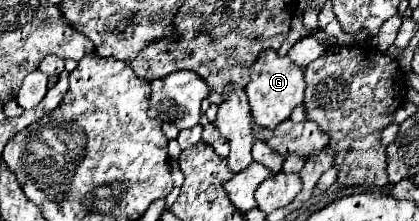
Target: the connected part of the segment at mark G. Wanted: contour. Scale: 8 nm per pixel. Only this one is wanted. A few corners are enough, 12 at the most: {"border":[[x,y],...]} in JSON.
{"border":[[264,51],[246,93],[256,125],[276,129],[304,101],[290,57]]}

